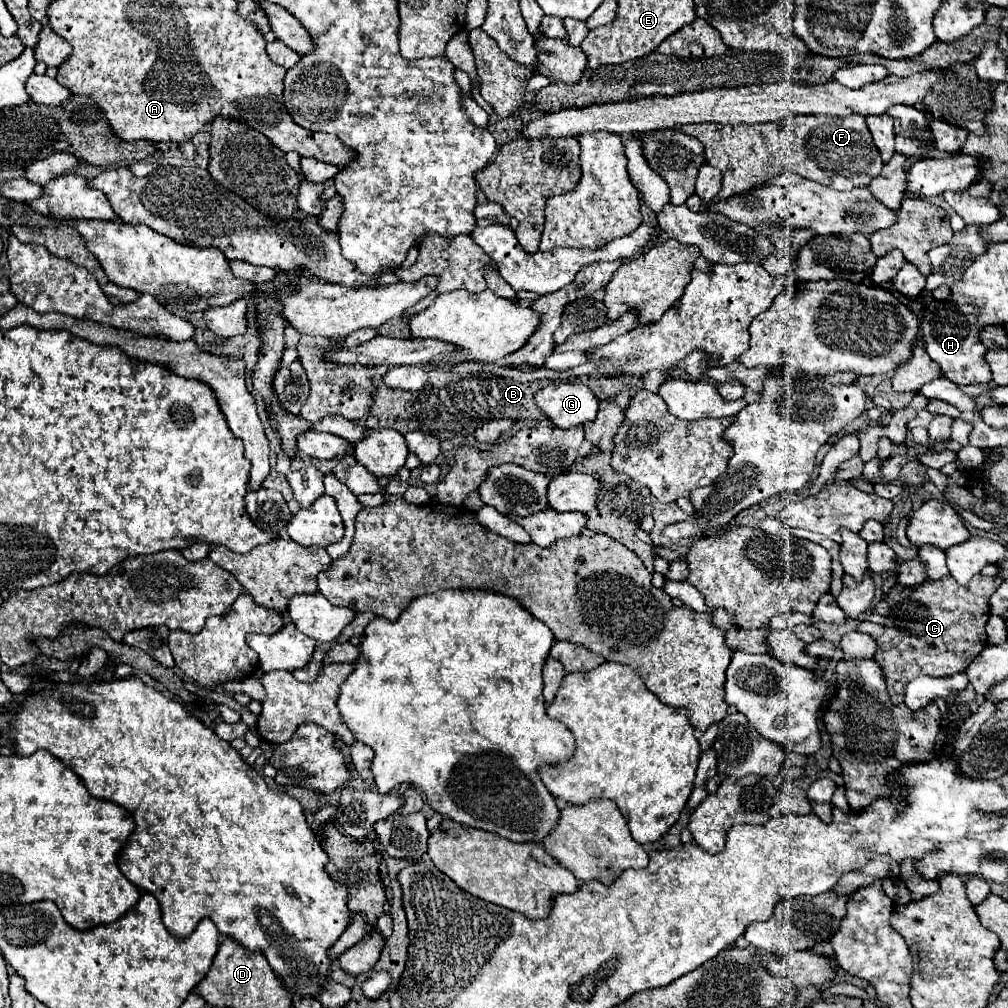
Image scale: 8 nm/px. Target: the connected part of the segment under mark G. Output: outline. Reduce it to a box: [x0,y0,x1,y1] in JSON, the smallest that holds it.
[536,383,598,429]

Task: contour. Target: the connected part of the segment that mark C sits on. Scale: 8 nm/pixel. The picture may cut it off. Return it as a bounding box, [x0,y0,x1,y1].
[858,575,994,705]

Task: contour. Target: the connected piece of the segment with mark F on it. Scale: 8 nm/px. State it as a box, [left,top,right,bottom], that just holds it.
[680,115,884,203]

